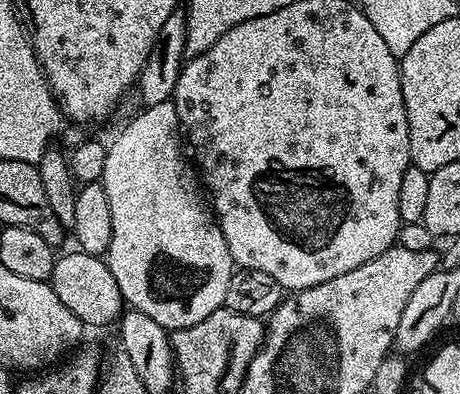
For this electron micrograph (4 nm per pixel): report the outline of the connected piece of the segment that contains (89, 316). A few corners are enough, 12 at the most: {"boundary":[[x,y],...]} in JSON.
{"boundary":[[61,252],[50,284],[85,326],[126,302],[104,257]]}

